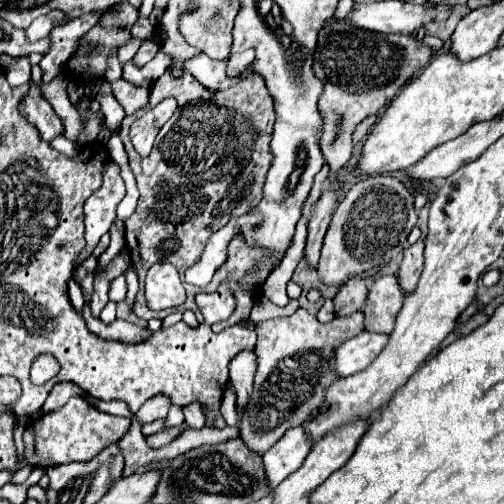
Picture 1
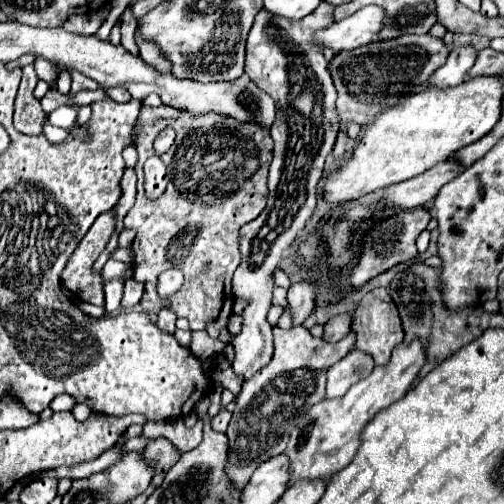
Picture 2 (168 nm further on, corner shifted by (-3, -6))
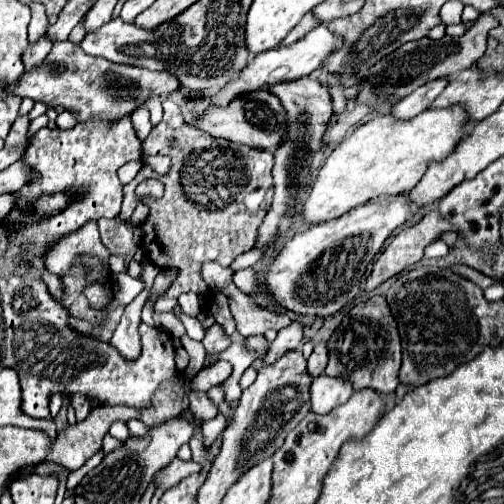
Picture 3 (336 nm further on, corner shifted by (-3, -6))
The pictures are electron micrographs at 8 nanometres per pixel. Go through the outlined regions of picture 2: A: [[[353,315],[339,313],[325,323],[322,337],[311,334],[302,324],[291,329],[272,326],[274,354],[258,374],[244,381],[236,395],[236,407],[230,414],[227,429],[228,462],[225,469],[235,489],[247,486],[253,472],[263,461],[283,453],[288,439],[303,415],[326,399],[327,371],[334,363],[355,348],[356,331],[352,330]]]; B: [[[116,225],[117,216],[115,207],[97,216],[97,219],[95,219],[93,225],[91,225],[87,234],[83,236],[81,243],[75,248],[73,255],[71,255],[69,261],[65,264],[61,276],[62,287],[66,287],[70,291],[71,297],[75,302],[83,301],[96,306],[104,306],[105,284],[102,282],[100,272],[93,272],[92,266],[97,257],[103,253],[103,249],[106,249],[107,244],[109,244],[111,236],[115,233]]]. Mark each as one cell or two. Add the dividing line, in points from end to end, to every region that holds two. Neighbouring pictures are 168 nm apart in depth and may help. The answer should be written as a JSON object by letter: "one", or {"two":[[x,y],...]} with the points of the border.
{"A":{"two":[[351,330],[337,341],[328,341],[322,338]]},"B":"one"}

